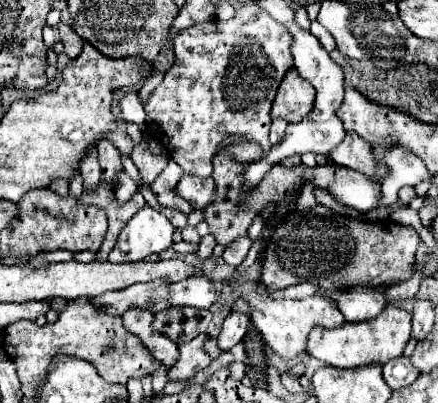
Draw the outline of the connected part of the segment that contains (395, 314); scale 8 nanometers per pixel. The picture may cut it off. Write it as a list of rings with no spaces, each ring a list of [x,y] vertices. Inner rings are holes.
[[[388,305],[376,319],[360,323],[344,323],[336,329],[316,327],[308,339],[308,355],[320,359],[322,363],[338,369],[358,369],[366,365],[386,365],[388,361],[402,355],[406,343],[410,341],[412,315],[396,305]]]

